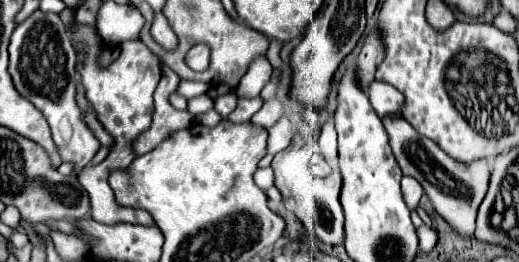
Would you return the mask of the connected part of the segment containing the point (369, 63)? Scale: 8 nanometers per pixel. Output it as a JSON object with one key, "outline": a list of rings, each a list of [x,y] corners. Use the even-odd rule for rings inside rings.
{"outline":[[[372,31],[366,41],[364,41],[364,47],[362,47],[362,53],[356,61],[356,67],[360,69],[360,79],[362,79],[362,87],[366,89],[366,85],[374,79],[374,73],[376,73],[376,67],[380,65],[380,61],[384,59],[384,45],[380,43],[380,33]]]}

